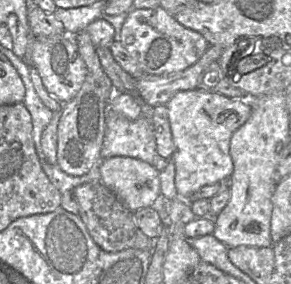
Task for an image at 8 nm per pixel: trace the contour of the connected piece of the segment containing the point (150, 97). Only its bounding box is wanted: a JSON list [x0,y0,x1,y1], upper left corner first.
[135,45,224,107]

